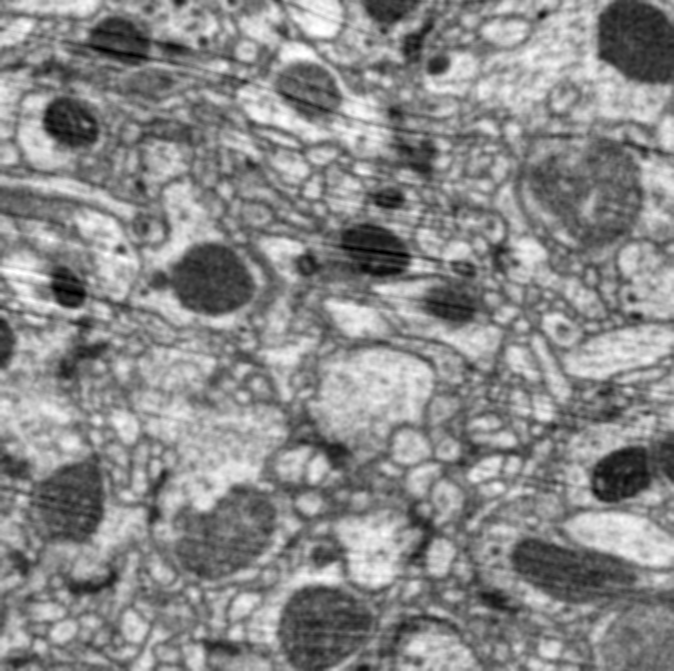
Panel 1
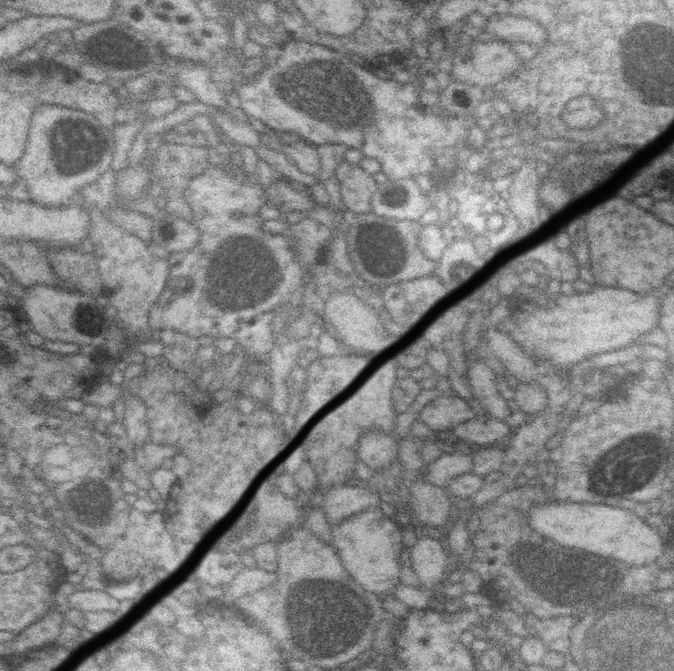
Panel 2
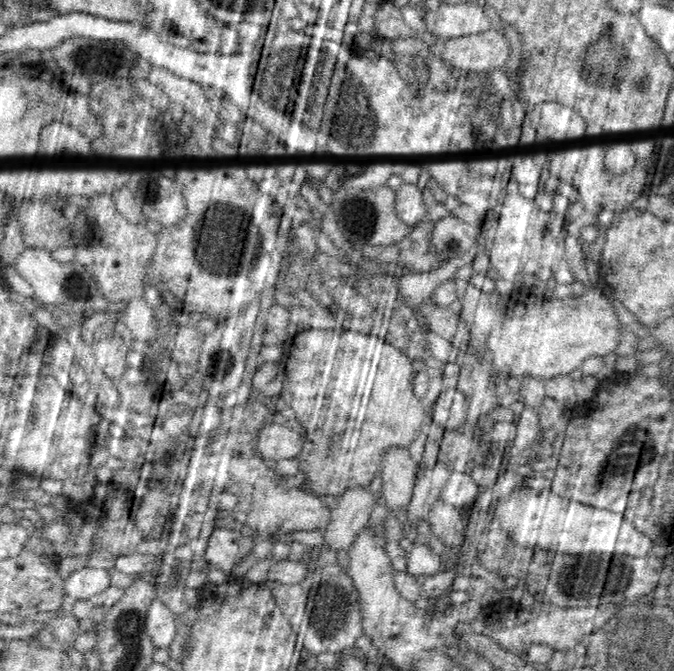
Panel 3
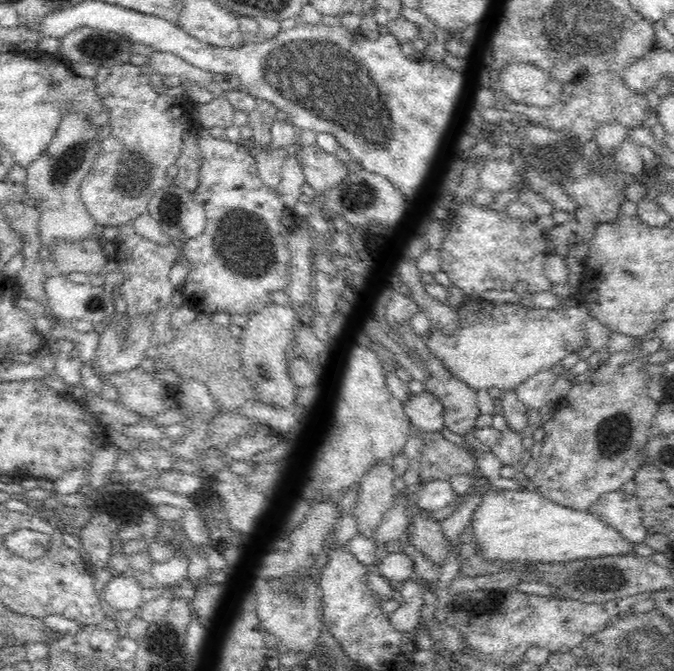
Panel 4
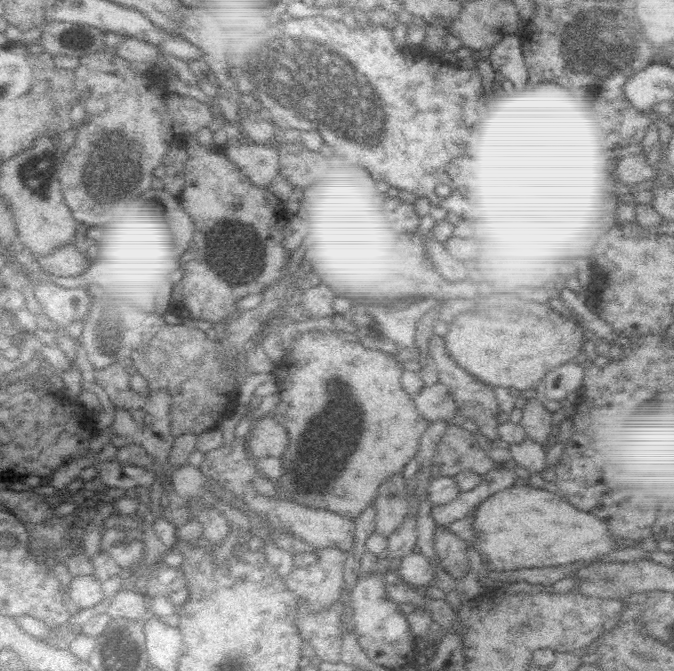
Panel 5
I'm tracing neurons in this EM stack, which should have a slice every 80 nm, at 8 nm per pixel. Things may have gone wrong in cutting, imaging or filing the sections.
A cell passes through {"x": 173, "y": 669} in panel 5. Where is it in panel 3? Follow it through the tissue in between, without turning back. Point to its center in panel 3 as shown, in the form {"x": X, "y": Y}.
{"x": 160, "y": 622}

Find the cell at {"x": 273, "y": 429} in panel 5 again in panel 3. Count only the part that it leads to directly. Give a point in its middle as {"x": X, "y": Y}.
{"x": 276, "y": 444}

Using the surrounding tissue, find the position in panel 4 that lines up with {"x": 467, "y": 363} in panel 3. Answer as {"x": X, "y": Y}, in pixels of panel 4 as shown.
{"x": 446, "y": 375}

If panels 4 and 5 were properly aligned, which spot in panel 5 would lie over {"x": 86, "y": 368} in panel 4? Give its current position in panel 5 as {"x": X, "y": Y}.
{"x": 80, "y": 368}

